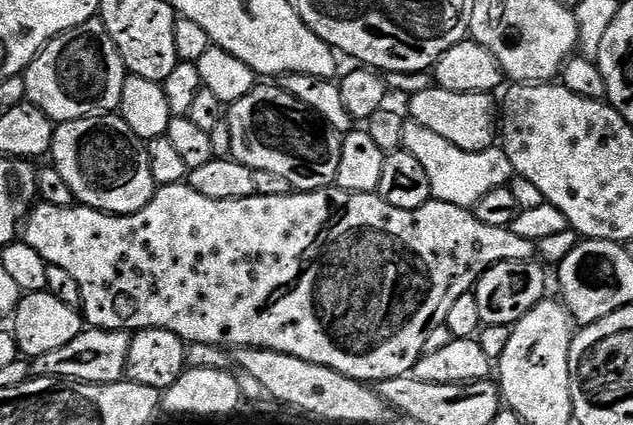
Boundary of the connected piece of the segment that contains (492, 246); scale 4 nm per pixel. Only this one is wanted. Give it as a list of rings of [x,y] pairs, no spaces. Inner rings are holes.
[[[182,182],[179,184],[163,184],[154,191],[151,202],[147,202],[147,206],[143,206],[143,210],[133,212],[129,216],[110,216],[107,212],[100,212],[94,208],[84,206],[51,206],[44,202],[38,203],[36,207],[30,211],[23,225],[23,242],[27,246],[31,246],[31,250],[39,250],[39,254],[45,260],[46,264],[60,266],[63,270],[67,270],[67,274],[71,274],[71,278],[75,278],[75,282],[79,282],[79,290],[81,291],[81,308],[83,309],[83,320],[89,328],[103,328],[107,332],[142,332],[144,328],[162,328],[163,330],[171,330],[175,334],[179,334],[179,338],[185,341],[186,345],[192,344],[211,344],[216,346],[224,346],[229,350],[238,348],[266,348],[267,350],[275,350],[283,354],[291,354],[295,358],[303,358],[303,362],[311,362],[319,366],[327,366],[331,370],[335,370],[339,374],[343,374],[352,380],[360,380],[362,382],[380,382],[387,378],[399,378],[400,376],[408,376],[412,373],[413,368],[419,362],[419,358],[424,356],[429,344],[429,331],[432,328],[440,329],[444,325],[447,314],[451,311],[451,306],[459,298],[459,294],[467,294],[474,291],[477,279],[485,273],[491,266],[495,266],[499,261],[511,262],[512,260],[533,260],[535,256],[534,241],[527,238],[519,238],[519,234],[515,234],[512,228],[500,228],[499,226],[487,226],[483,222],[479,222],[479,218],[473,216],[472,211],[467,208],[460,208],[454,204],[448,204],[442,200],[428,200],[423,206],[419,206],[419,210],[399,210],[395,206],[391,206],[387,202],[383,202],[383,198],[372,192],[348,192],[336,186],[328,188],[320,188],[314,192],[298,192],[296,190],[289,193],[288,196],[252,196],[251,198],[239,198],[238,200],[220,200],[219,198],[206,198],[204,194],[199,194],[199,190],[195,190],[189,183]]]

